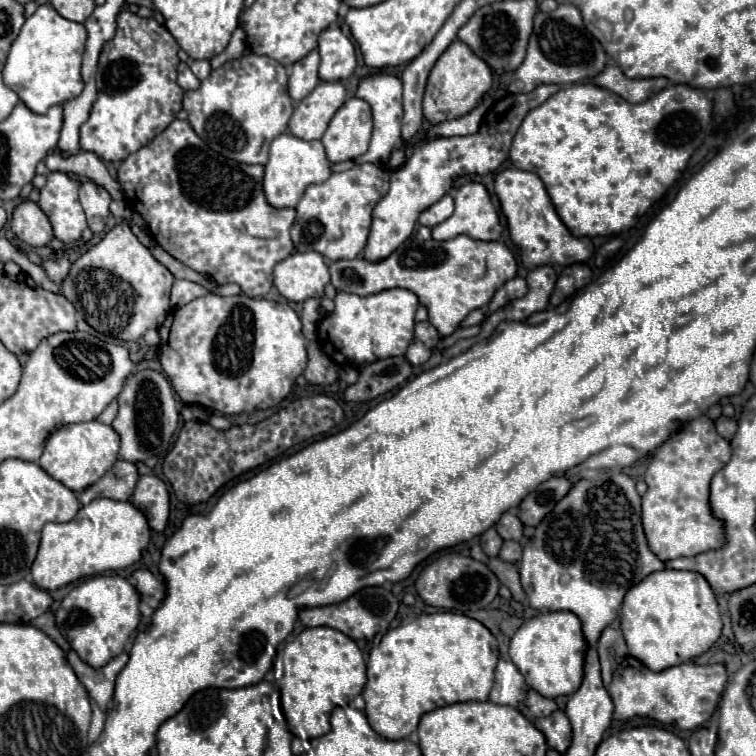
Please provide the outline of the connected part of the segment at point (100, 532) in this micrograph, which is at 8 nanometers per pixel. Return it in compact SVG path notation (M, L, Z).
M97 498L89 506L83 506L77 516L71 522L65 524L45 524L43 536L39 544L37 558L31 566L31 576L35 586L43 590L57 590L63 588L79 578L101 574L105 570L121 570L131 564L135 564L141 558L141 552L147 548L151 538L151 530L147 524L147 518L131 504L131 502L119 502L111 498Z

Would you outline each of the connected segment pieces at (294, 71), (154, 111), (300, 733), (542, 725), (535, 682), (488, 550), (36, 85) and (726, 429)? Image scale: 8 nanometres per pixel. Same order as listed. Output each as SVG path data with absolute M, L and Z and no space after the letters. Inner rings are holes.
M313 50L309 52L303 60L295 62L289 74L289 96L293 100L303 100L317 84L319 84L319 76L317 76L317 68L319 68L319 52Z
M129 10L119 14L117 32L99 56L99 98L89 120L81 126L81 150L95 152L107 162L125 160L175 120L183 98L183 90L177 84L177 50L175 38L153 18L145 20Z
M327 626L305 628L286 642L273 665L275 683L280 691L281 708L293 736L311 740L327 734L333 706L347 706L361 694L367 676L365 660L357 644L343 632Z
M555 710L553 714L549 714L545 718L537 718L533 724L539 726L539 730L543 730L543 736L547 738L549 748L553 748L561 754L569 748L569 744L571 744L571 724L569 724L563 710Z
M549 612L527 620L511 638L509 656L525 678L525 684L545 698L569 696L581 686L587 642L581 622L571 612Z
M489 528L487 532L481 534L481 548L487 556L497 556L501 550L501 544L503 544L503 540L495 528Z
M39 6L33 16L29 16L13 42L5 68L5 84L17 92L23 104L35 114L45 114L51 106L77 98L83 92L81 80L81 58L85 52L87 30L79 22L63 18L51 6Z
M719 418L715 426L717 426L717 432L719 432L723 438L731 440L731 438L735 436L735 430L737 430L737 422L735 422L735 420L729 420L729 418Z

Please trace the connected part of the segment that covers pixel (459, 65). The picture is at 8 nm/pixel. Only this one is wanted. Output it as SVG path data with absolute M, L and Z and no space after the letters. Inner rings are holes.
M455 40L431 68L423 98L423 116L429 120L431 126L437 126L445 120L461 118L481 104L491 84L493 84L491 68L479 56L475 56L467 44Z

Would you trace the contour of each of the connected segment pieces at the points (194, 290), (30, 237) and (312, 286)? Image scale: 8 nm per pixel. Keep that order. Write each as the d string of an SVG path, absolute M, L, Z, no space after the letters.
M175 280L173 288L171 288L171 306L173 308L185 306L187 302L191 302L203 294L207 294L207 290L203 286L189 282L189 280Z
M23 200L15 206L11 230L19 240L27 242L29 246L47 246L53 240L53 228L49 218L31 200Z
M293 252L275 266L273 282L279 294L291 302L323 298L323 290L329 284L329 266L319 252Z

